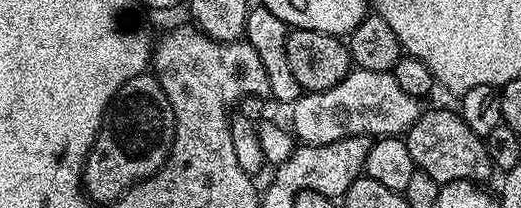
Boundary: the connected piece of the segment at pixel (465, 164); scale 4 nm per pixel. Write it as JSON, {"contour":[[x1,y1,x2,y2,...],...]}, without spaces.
{"contour":[[447,108,420,111,418,118,407,129,405,139,416,169,429,174,429,178,436,180,441,186,464,178,478,178,483,181,489,179,491,172,493,173,484,137,473,134,473,130,469,130,458,111,450,112]]}

